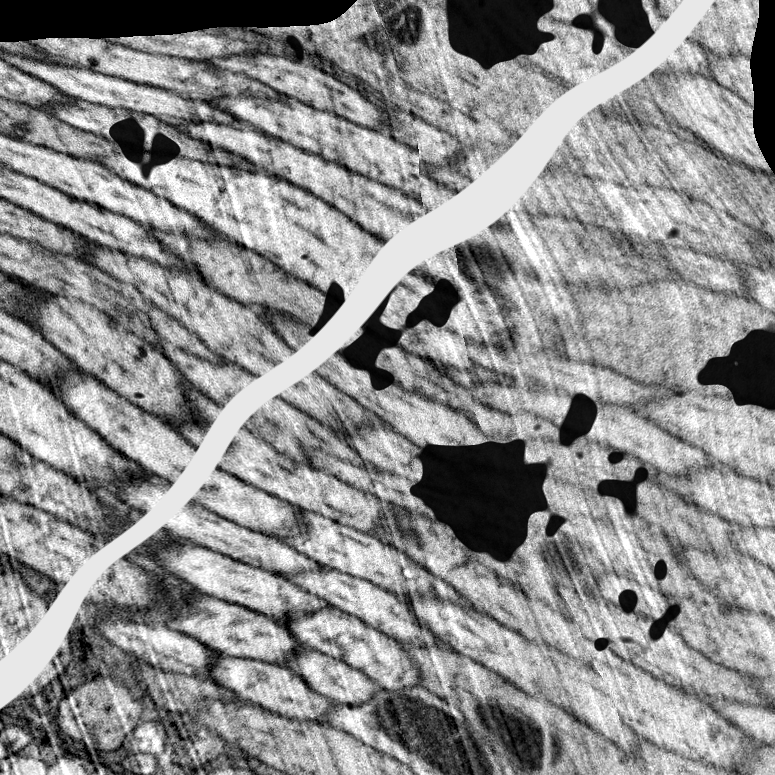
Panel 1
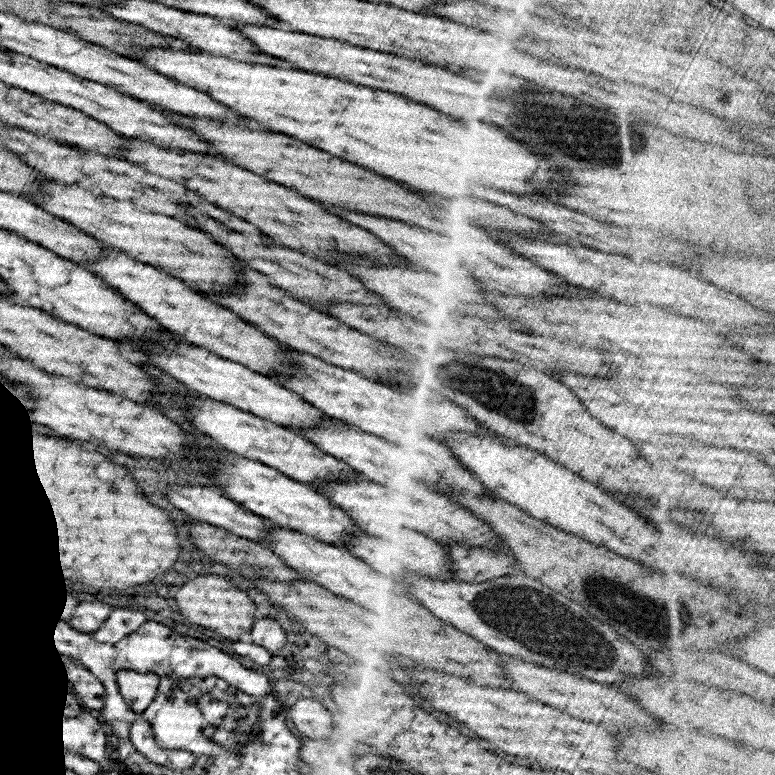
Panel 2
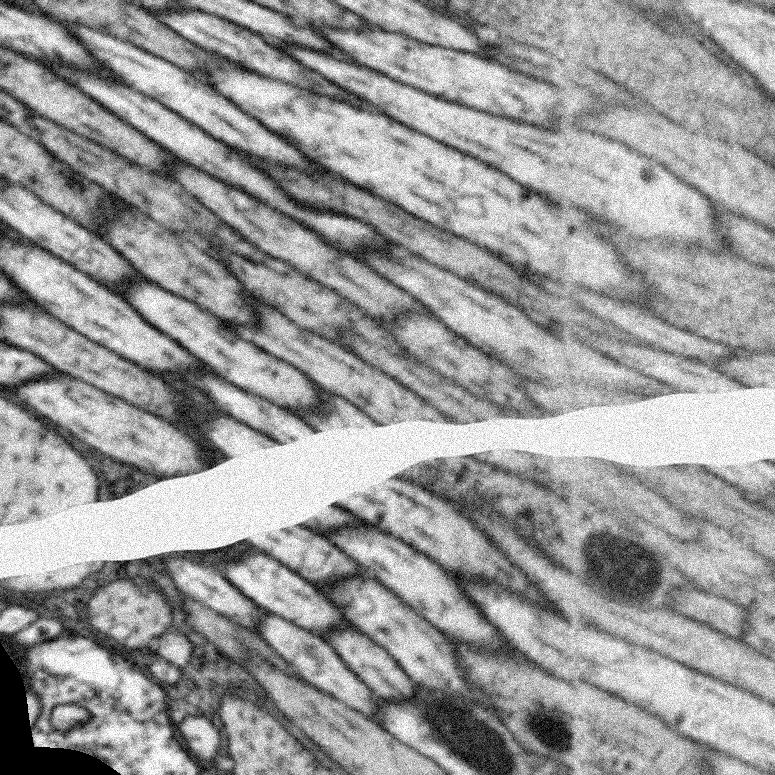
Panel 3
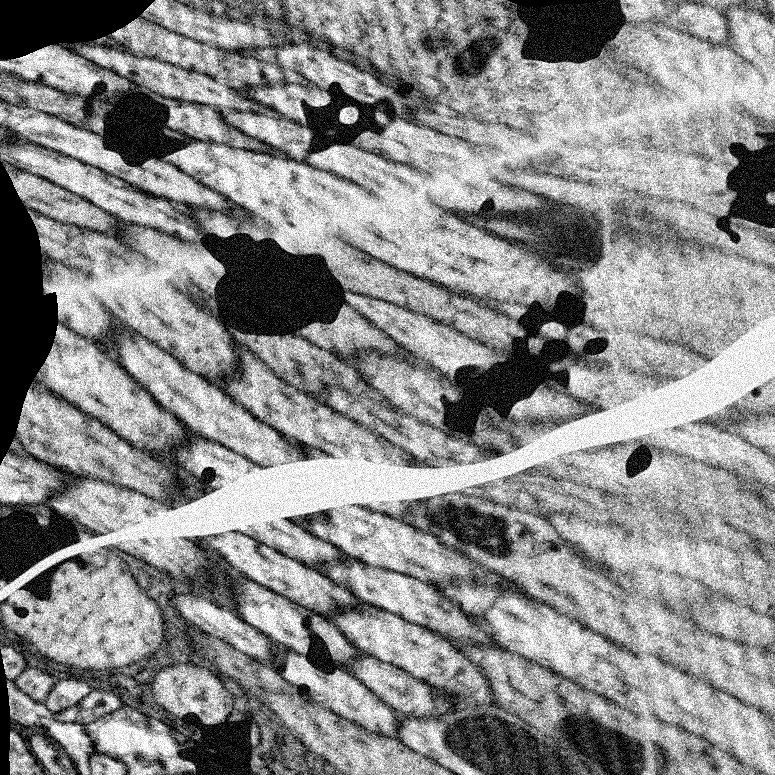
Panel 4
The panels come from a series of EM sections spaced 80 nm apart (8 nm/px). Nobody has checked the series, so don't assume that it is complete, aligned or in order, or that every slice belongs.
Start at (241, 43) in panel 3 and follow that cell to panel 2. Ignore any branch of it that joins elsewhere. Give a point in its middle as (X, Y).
(210, 36)

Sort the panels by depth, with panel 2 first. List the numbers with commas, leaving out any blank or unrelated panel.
2, 4, 1, 3

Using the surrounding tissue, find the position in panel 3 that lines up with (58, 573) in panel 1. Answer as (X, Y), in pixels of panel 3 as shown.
(99, 442)

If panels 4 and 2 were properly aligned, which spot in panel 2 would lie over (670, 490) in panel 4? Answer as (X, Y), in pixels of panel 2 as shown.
(680, 351)

